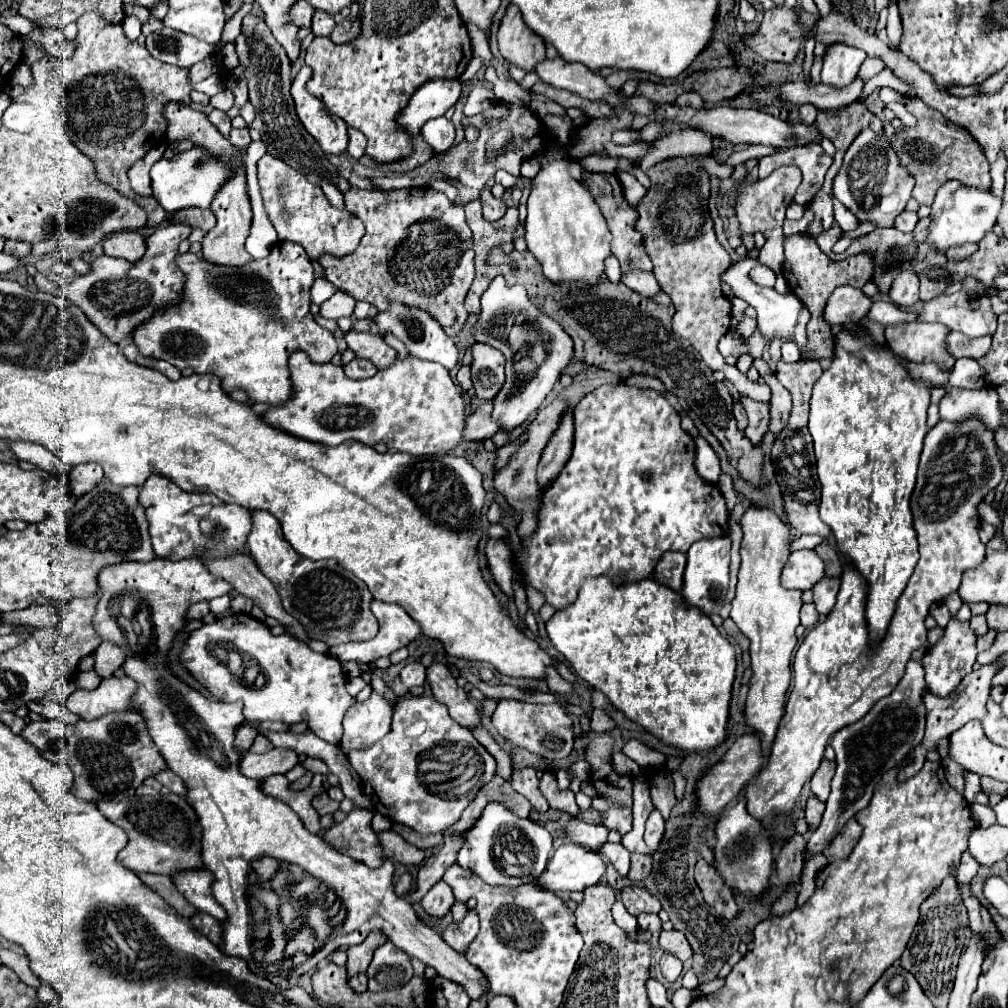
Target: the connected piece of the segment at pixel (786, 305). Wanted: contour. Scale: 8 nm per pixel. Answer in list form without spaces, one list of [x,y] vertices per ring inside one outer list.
[[[744,258],[736,264],[732,264],[732,268],[728,270],[728,274],[724,276],[724,282],[728,282],[732,286],[732,290],[736,292],[738,298],[746,300],[750,306],[756,308],[758,316],[758,330],[762,332],[762,336],[770,342],[774,338],[780,338],[782,342],[792,342],[794,340],[794,328],[798,324],[798,318],[804,310],[804,304],[792,294],[792,292],[786,292],[786,294],[778,294],[774,288],[762,288],[758,284],[754,284],[750,278],[748,278],[748,272],[752,270],[757,264],[758,259]]]

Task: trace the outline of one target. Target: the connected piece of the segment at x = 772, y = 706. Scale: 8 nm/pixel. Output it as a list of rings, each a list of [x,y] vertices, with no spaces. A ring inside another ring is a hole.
[[[750,506],[742,516],[742,532],[742,564],[730,618],[750,640],[752,678],[746,700],[746,718],[748,726],[752,726],[760,734],[764,756],[768,756],[778,722],[784,716],[784,696],[792,678],[790,658],[796,646],[794,630],[800,624],[798,614],[802,608],[802,592],[786,590],[780,586],[780,572],[788,560],[788,544],[792,540],[788,526],[772,510]]]

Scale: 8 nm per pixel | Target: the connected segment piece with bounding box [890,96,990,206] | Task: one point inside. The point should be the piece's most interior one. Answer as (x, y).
(935, 150)

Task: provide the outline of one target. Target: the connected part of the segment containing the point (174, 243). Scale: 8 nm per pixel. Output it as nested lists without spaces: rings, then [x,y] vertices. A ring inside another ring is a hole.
[[[180,222],[158,228],[146,240],[146,246],[148,246],[146,254],[136,262],[100,256],[92,262],[90,274],[78,276],[74,282],[70,282],[62,290],[62,296],[74,302],[76,306],[80,306],[82,312],[90,318],[94,326],[98,326],[102,334],[106,334],[114,342],[120,342],[122,338],[130,336],[132,330],[138,324],[142,324],[142,320],[148,320],[158,308],[180,300],[182,272],[178,272],[174,258],[176,258],[180,240],[188,238],[190,232],[192,228]],[[122,280],[140,280],[140,282],[122,282]]]

